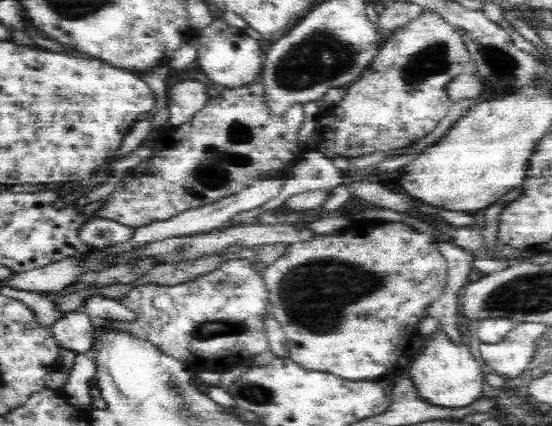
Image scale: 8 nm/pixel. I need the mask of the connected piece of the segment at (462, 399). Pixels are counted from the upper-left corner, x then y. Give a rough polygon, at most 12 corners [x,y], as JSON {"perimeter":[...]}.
{"perimeter":[[437,329],[411,364],[427,404],[465,408],[485,373],[467,344]]}

